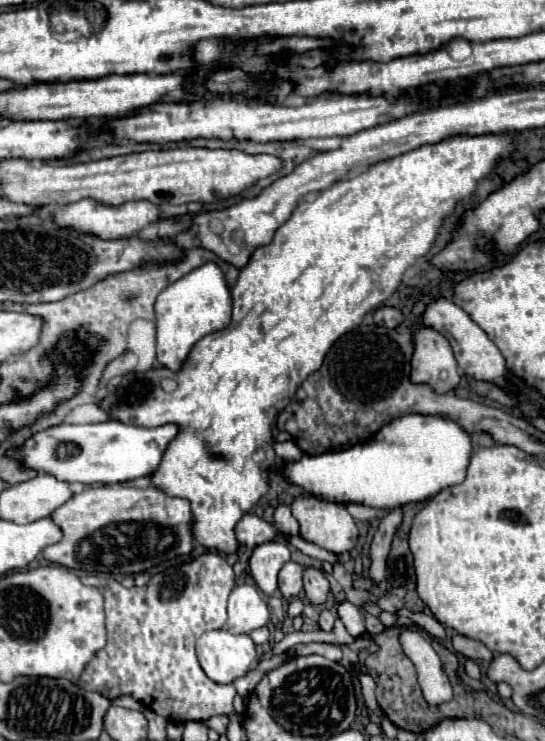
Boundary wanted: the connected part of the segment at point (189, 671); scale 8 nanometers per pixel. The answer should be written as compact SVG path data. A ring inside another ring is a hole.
M215 552L203 554L181 568L155 574L145 586L125 588L115 580L107 580L103 588L105 596L105 616L107 616L107 646L95 654L87 664L83 676L79 676L79 688L87 692L97 692L107 700L119 696L133 696L143 706L151 708L169 722L203 722L211 716L233 712L233 700L237 696L233 684L217 684L209 680L195 656L195 640L209 630L225 628L227 624L227 598L235 586L233 568L227 560Z

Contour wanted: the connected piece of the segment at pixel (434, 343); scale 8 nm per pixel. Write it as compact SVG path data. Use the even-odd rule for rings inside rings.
M413 326L413 360L411 382L429 384L435 392L449 392L461 382L453 350L443 334L431 326Z

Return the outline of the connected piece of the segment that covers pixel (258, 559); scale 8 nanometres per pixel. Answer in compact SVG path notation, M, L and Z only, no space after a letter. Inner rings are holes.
M267 542L253 550L249 558L251 576L259 590L267 596L277 590L277 574L285 562L291 560L291 552L283 542Z

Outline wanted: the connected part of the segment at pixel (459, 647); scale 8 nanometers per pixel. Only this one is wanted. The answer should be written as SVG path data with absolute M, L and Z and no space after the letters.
M455 634L453 636L453 648L463 654L465 658L471 658L471 660L485 660L489 662L493 658L493 652L481 644L479 640L471 640L467 636L461 636L461 634Z

